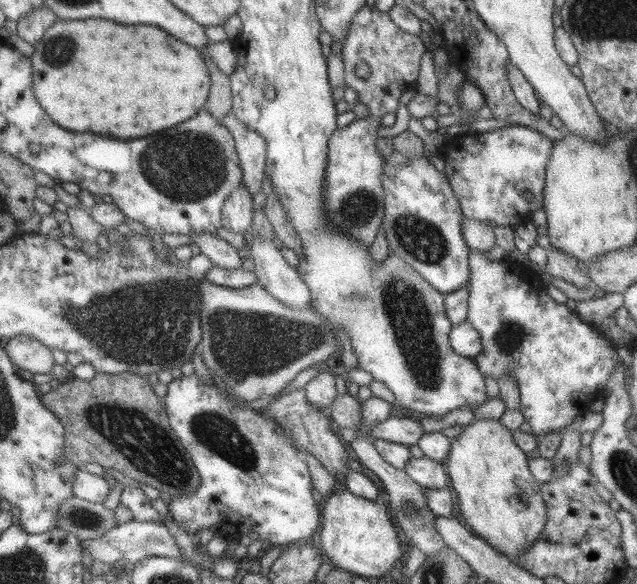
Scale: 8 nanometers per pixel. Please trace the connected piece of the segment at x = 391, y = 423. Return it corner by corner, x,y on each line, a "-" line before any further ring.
388,416
384,421
375,423
369,429
369,437
372,439
385,439
392,443
401,443
402,445
414,445
424,433
419,426
418,420
402,416

